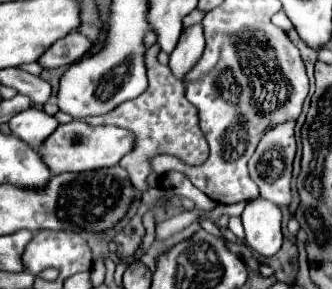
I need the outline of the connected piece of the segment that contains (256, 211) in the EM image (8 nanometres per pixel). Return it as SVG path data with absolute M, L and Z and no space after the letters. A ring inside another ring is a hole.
M266 199L250 201L242 213L242 223L246 231L246 243L252 251L272 257L278 253L282 245L282 229L280 229L282 213L278 205Z

